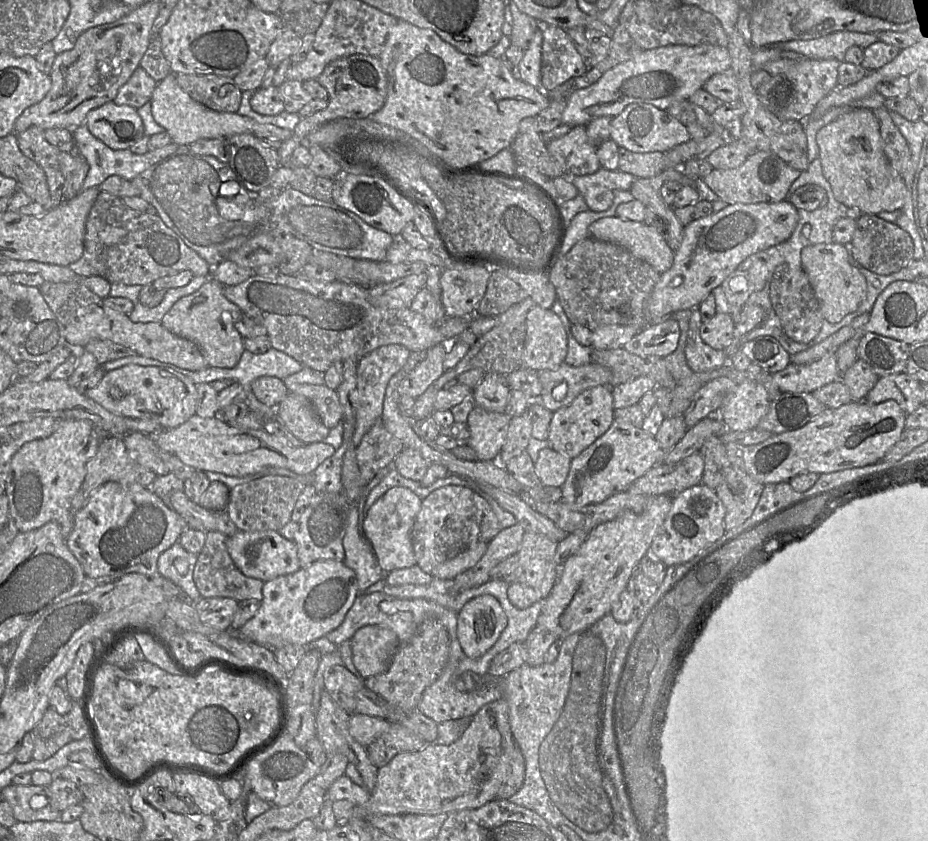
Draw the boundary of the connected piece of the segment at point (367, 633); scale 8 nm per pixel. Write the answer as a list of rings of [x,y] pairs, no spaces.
[[[383,625],[362,626],[350,640],[353,663],[362,679],[385,672],[399,647],[395,632]]]

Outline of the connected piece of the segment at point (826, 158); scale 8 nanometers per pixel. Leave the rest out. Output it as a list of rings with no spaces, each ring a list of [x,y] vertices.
[[[859,107],[840,115],[818,130],[816,141],[823,175],[838,202],[874,215],[883,210],[901,210],[907,187],[885,156],[880,122],[873,109]]]

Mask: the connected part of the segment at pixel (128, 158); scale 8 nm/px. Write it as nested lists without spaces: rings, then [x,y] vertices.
[[[85,124],[74,128],[72,130],[72,134],[75,141],[75,153],[83,158],[89,165],[89,171],[83,182],[82,190],[86,190],[91,187],[99,187],[101,183],[111,175],[118,175],[127,180],[132,180],[151,165],[174,154],[179,148],[179,145],[171,142],[162,148],[148,150],[145,154],[139,155],[133,153],[130,149],[111,149],[93,136]]]

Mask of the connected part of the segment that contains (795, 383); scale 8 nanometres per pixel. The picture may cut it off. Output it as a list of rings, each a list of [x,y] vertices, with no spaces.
[[[835,352],[824,355],[810,364],[790,362],[772,378],[782,392],[810,392],[841,378]]]

